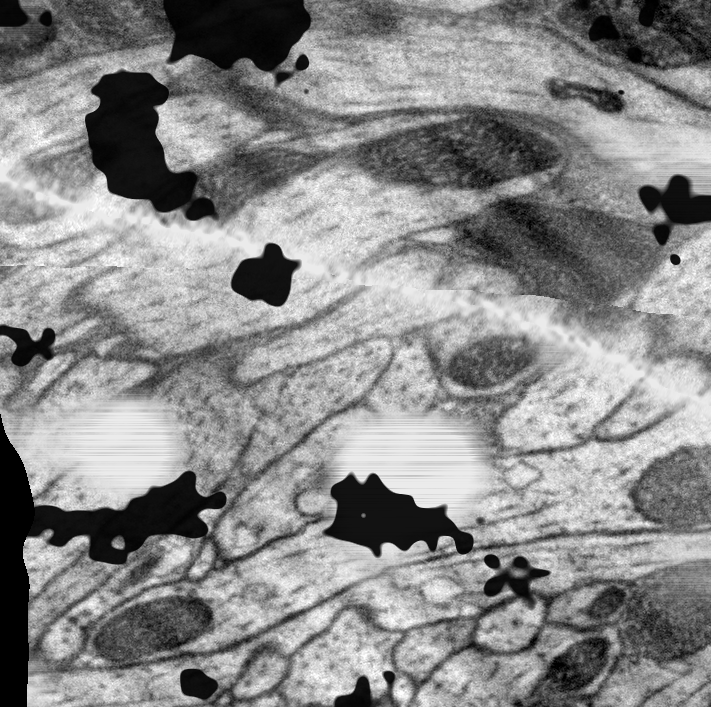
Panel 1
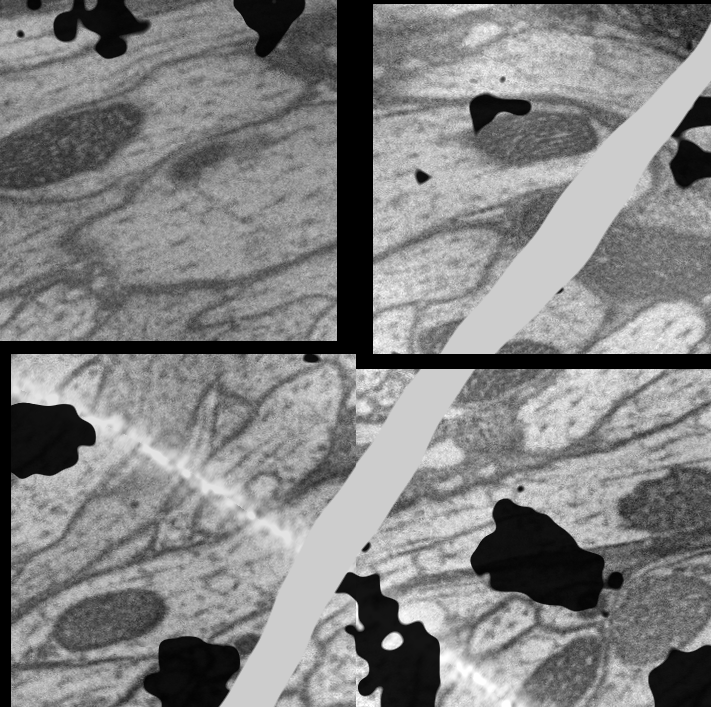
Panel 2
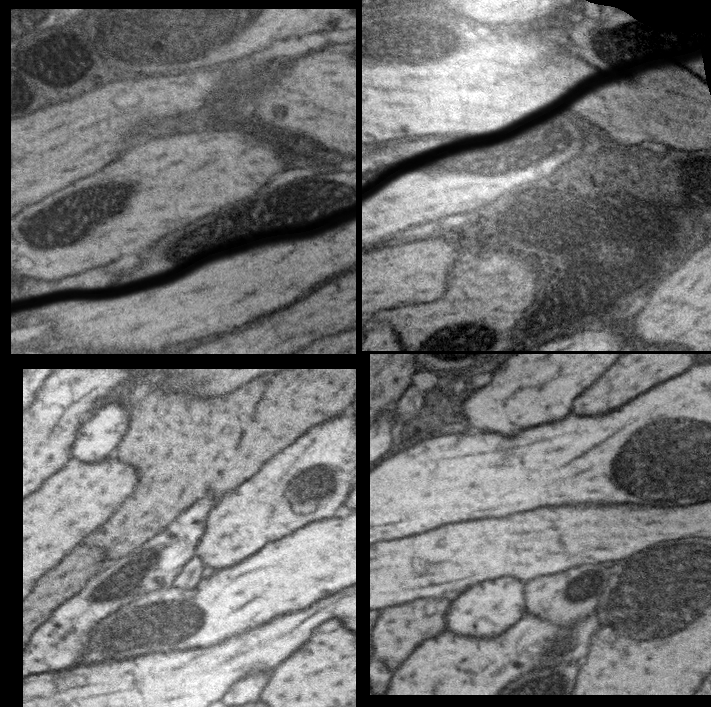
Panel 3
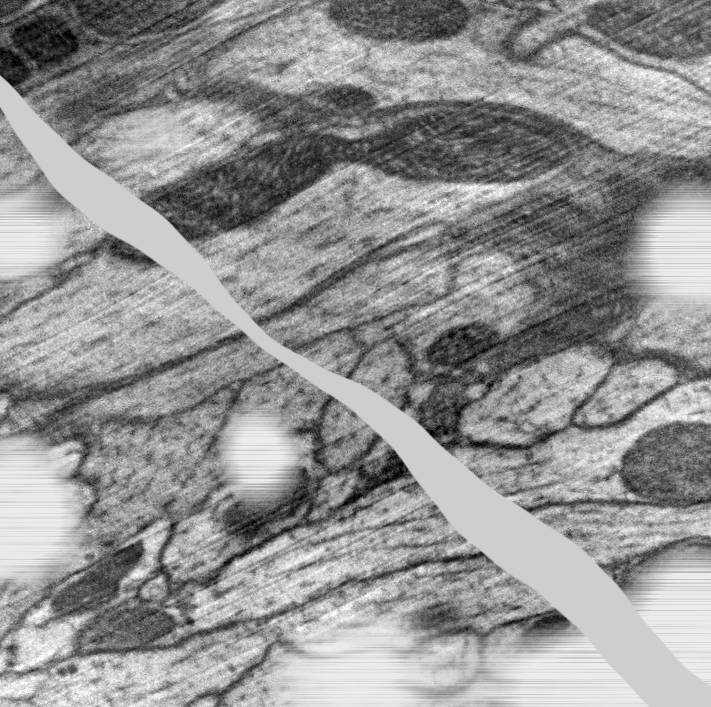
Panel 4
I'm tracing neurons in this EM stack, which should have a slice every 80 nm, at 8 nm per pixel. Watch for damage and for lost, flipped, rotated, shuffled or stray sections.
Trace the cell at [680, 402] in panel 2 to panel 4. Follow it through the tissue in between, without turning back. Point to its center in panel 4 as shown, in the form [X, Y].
[633, 384]

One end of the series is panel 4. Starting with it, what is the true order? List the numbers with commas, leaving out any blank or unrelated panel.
4, 3, 1, 2

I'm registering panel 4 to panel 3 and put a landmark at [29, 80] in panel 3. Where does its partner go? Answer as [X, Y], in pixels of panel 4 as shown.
[20, 55]

